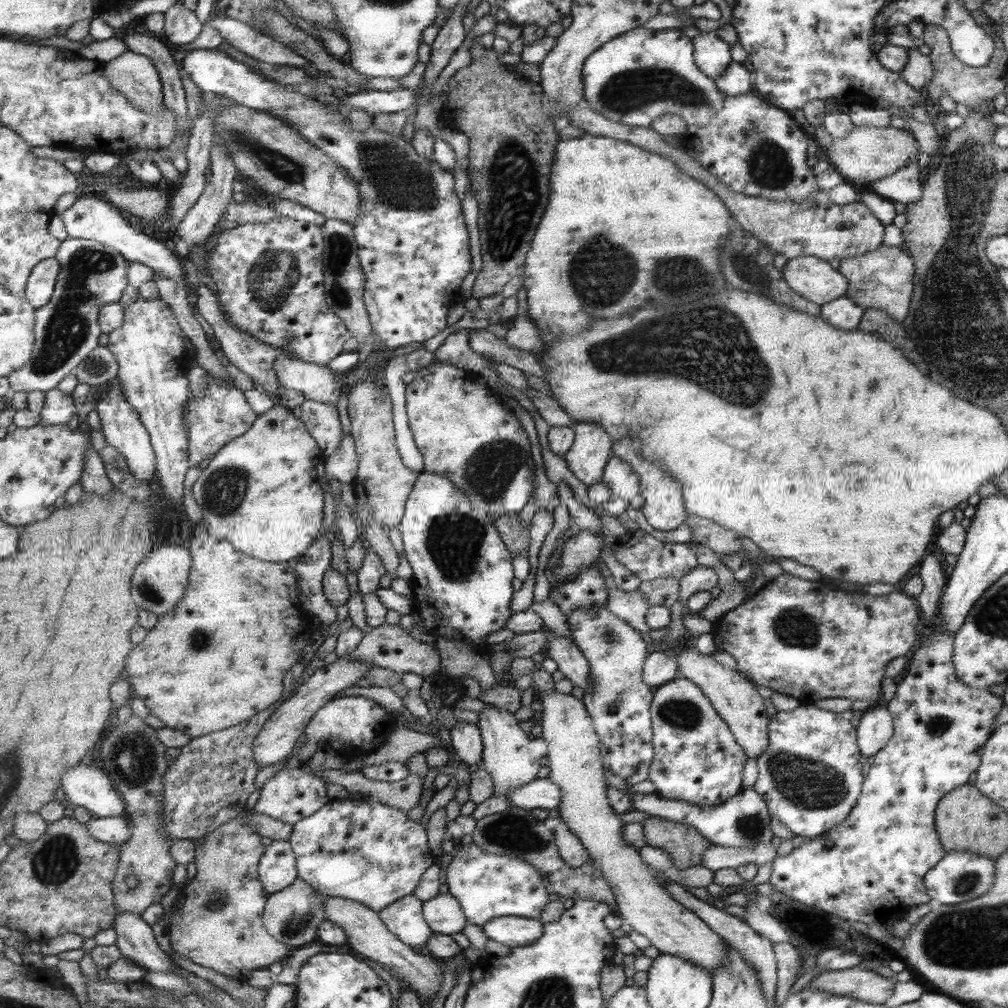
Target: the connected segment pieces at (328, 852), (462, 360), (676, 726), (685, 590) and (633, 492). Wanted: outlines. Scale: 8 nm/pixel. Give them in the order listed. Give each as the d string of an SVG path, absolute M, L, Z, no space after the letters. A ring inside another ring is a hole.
M333 799L308 818L293 825L289 837L297 862L298 877L305 880L322 896L348 898L370 907L378 913L393 902L413 894L429 866L434 864L426 840L426 830L417 821L410 820L400 810L364 800Z
M462 329L458 333L453 333L442 342L434 351L435 360L440 363L451 363L453 366L472 372L477 375L484 366L487 366L487 358L474 352L469 346L470 332L474 330Z
M679 677L676 681L670 682L668 685L660 686L654 692L654 732L653 746L656 750L654 760L654 770L649 770L647 778L654 784L655 793L664 798L672 800L682 800L684 802L692 802L698 806L718 806L726 802L729 798L740 794L742 791L742 764L746 762L746 754L744 748L734 740L733 731L729 729L728 724L720 715L717 714L716 708L709 702L709 697L701 691L696 683L692 683L690 679Z
M700 564L694 567L688 574L685 574L680 579L679 599L680 599L680 614L687 612L687 600L697 592L710 591L714 586L719 584L717 573L713 568L706 567Z
M615 454L605 462L603 482L608 487L612 499L632 500L639 495L641 482L632 467Z

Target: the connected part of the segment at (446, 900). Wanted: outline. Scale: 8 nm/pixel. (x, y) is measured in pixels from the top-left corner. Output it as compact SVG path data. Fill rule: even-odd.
M450 893L439 894L427 900L424 903L424 917L433 932L453 937L458 937L466 926L464 911Z

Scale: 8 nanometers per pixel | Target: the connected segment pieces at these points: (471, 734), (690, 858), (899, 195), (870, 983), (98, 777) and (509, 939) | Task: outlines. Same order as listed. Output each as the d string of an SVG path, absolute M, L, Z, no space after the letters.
M457 721L454 728L449 732L452 748L455 750L455 757L459 762L472 765L470 770L480 768L484 752L481 730L470 722Z
M650 817L642 822L646 845L664 849L677 869L700 865L705 850L712 845L696 828L664 818Z
M917 160L903 166L889 177L870 182L870 188L882 199L905 205L918 203L922 197L922 182Z
M852 967L846 970L822 971L808 985L828 994L883 1005L894 992L895 978L886 978L870 970Z
M85 764L69 766L69 769L65 770L63 789L67 795L66 803L68 805L82 806L101 818L127 816L126 799L117 789L110 773L98 766Z
M514 916L494 918L482 927L490 940L500 942L511 949L532 945L545 933L545 925L540 919Z

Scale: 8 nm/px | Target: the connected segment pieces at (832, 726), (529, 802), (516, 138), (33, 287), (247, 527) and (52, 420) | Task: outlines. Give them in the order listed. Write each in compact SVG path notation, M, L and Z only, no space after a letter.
M801 704L790 712L779 712L769 724L770 746L757 758L758 778L753 789L763 798L771 816L776 816L795 836L815 839L840 826L853 812L861 796L862 765L861 748L856 740L856 729L850 718L852 710L836 714L821 710L815 705Z
M548 777L533 778L527 785L519 786L508 793L502 794L509 800L512 807L534 810L541 808L546 810L557 809L561 799L561 790Z
M482 43L471 45L473 63L457 70L450 76L446 88L446 102L441 119L449 126L460 130L469 138L469 188L478 203L478 231L481 255L471 296L480 299L501 295L504 285L513 278L523 277L528 252L532 248L544 210L548 207L551 188L550 174L556 160L556 146L559 141L558 124L551 121L549 104L544 100L541 85L520 80L520 76L510 74L504 68L494 68L494 54L486 52Z
M56 257L36 266L34 274L30 276L26 296L37 309L46 306L52 300L61 272L62 264Z
M274 405L268 412L264 412L264 414L257 417L257 420L253 422L253 426L248 432L224 446L216 456L212 457L208 463L208 467L200 472L200 477L196 480L194 486L192 486L192 494L198 506L202 508L202 523L209 529L210 533L215 535L220 536L220 534L226 532L228 542L232 542L233 545L244 554L253 555L254 558L262 559L266 562L293 562L296 558L305 554L306 550L310 549L310 546L314 546L314 542L316 542L322 530L324 530L325 494L322 494L322 488L320 488L320 484L318 484L318 476L316 476L316 470L314 470L314 468L318 466L318 463L323 461L323 455L320 452L320 448L316 446L315 438L312 438L308 430L304 428L302 420L294 416L294 414L290 414L286 407Z
M59 388L47 392L47 403L41 411L43 416L41 424L54 426L55 424L70 424L70 420L76 416L79 405L72 393L62 392Z

